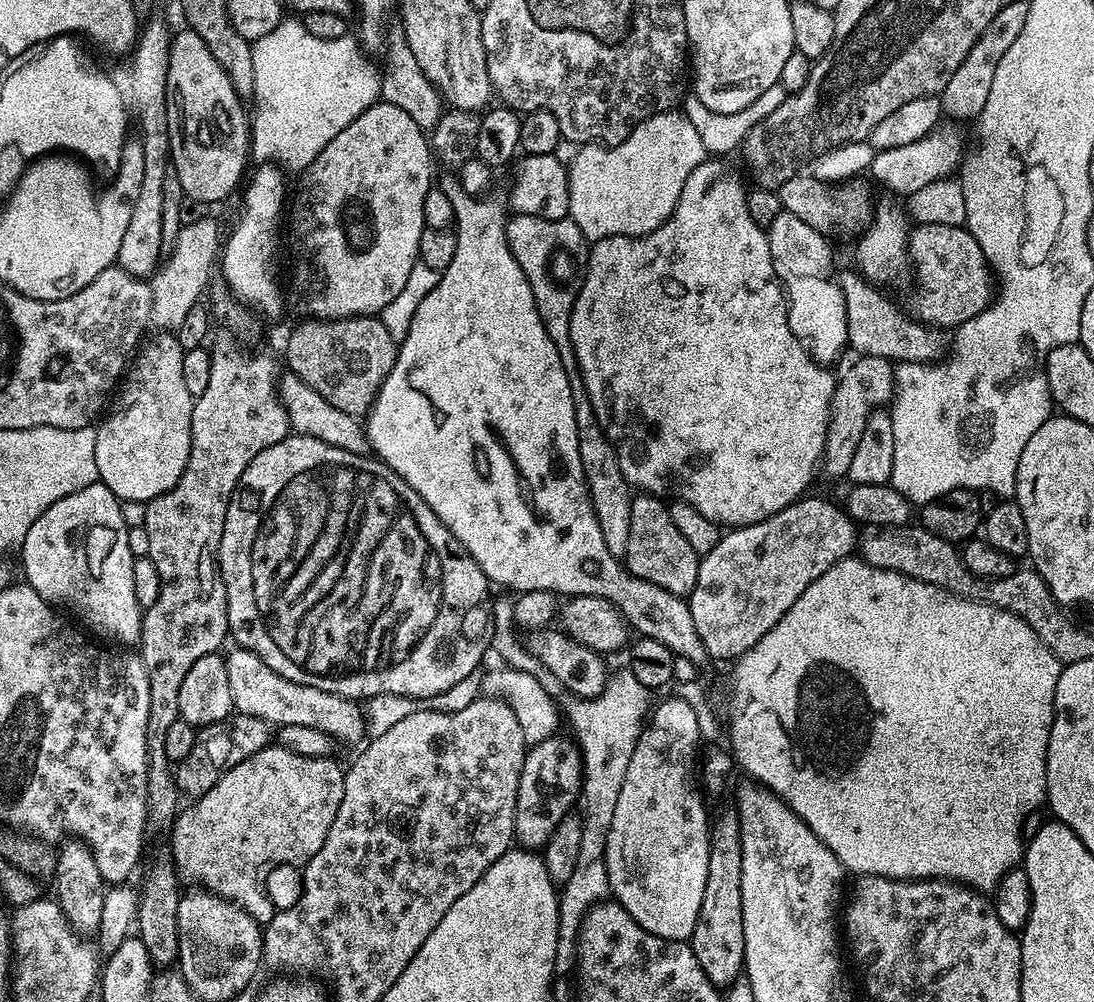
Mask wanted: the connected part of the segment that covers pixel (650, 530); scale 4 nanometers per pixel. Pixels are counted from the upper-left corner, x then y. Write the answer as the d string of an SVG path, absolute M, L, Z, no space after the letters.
M651 494L633 495L630 506L630 534L626 538L626 550L622 557L622 563L631 575L642 578L654 586L662 586L662 590L670 590L670 594L688 598L698 579L700 559L694 546L690 546L690 542L682 538L678 526L674 526L674 518L670 518L668 513L668 504L661 497Z

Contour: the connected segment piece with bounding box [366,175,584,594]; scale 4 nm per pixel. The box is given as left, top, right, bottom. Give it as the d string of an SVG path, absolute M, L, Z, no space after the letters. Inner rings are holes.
M455 175L439 181L438 187L452 203L456 233L454 258L450 258L450 262L439 273L434 287L418 302L408 332L399 341L396 361L366 413L367 443L371 451L396 471L428 503L434 514L438 514L452 537L462 545L465 552L471 554L474 562L478 562L493 585L505 584L506 587L513 588L513 593L516 594L528 591L559 594L561 590L568 588L568 488L580 488L580 483L584 480L582 458L578 454L578 426L574 422L574 398L570 398L568 375L566 370L562 370L562 358L558 358L558 350L554 342L550 342L546 326L542 326L542 318L534 302L534 290L530 290L530 282L526 282L522 266L514 262L514 254L510 250L504 229L505 213L491 212L483 204L483 199L463 189ZM548 508L560 508L560 512L556 512L560 520L544 524Z

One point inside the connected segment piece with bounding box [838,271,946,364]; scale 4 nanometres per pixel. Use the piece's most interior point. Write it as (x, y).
(875, 327)

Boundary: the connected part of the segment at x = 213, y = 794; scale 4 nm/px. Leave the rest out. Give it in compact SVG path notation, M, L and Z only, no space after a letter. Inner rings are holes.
M269 746L238 762L238 766L222 774L206 794L195 797L194 802L189 803L192 805L171 821L170 851L177 873L188 875L196 880L192 882L199 882L215 896L236 904L236 898L240 898L244 890L242 852L246 852L246 840L312 840L312 850L322 850L322 842L326 842L326 834L338 814L344 793L345 769L334 761L326 756L306 758L302 754L290 754L290 750L279 746Z

